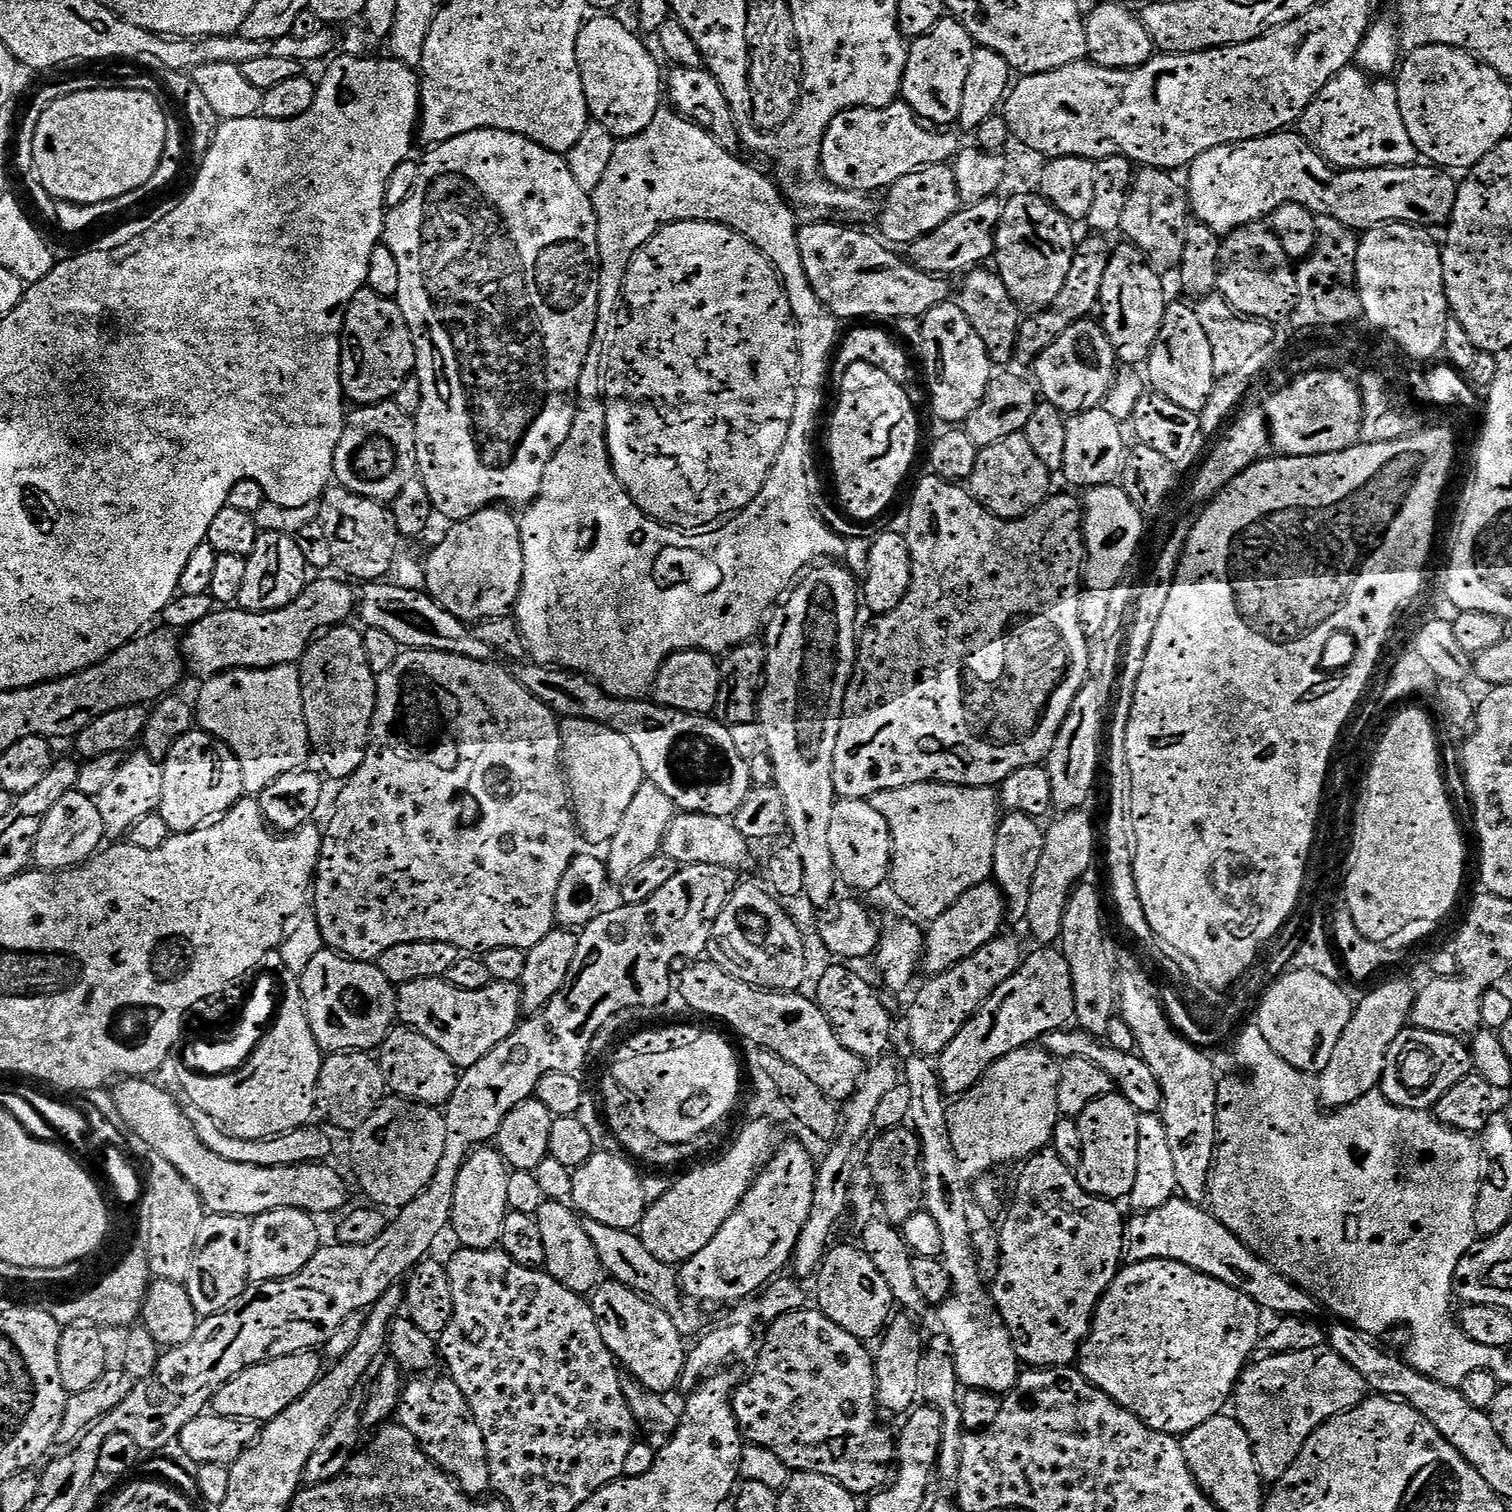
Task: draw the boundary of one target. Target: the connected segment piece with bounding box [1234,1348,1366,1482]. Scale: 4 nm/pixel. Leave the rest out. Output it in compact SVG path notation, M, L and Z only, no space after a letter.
M1322 1348L1305 1354L1281 1353L1262 1358L1260 1362L1255 1361L1245 1367L1234 1393L1234 1412L1242 1418L1243 1426L1251 1438L1261 1480L1275 1482L1284 1477L1285 1470L1296 1461L1308 1437L1324 1421L1348 1411L1365 1399L1366 1381L1362 1373L1354 1370L1354 1366L1347 1364L1337 1352Z

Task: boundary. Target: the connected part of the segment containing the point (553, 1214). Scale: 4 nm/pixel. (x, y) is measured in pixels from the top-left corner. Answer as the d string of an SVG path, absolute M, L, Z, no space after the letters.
M552 1198L545 1199L535 1215L538 1230L542 1230L542 1246L546 1250L546 1271L572 1292L588 1294L597 1287L596 1275L601 1275L602 1272L598 1250L594 1250L594 1242L580 1240L588 1237L584 1229L585 1221L567 1203L565 1204L559 1204Z

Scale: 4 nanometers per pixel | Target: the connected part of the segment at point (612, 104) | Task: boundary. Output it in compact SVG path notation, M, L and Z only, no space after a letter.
M596 14L585 23L578 34L576 61L589 117L610 135L629 140L642 134L661 111L662 72L660 76L660 68L647 46L616 18L612 14Z

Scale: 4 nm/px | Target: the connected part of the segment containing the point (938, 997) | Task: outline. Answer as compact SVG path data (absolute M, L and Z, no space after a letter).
M1004 939L992 940L953 968L933 975L929 984L921 986L920 993L908 1008L908 1036L922 1055L939 1057L943 1048L950 1046L954 1034L958 1034L958 1030L962 1030L969 1018L987 1002L992 991L1002 986L1002 982L1019 968L1022 951L1014 941Z

